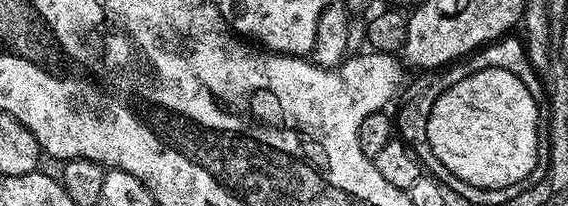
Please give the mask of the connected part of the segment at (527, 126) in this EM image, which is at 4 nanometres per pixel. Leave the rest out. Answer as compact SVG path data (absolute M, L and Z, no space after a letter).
M486 68L454 84L437 97L429 115L432 151L448 169L470 175L480 188L494 190L529 180L540 163L540 113L531 92L516 74L498 68Z

